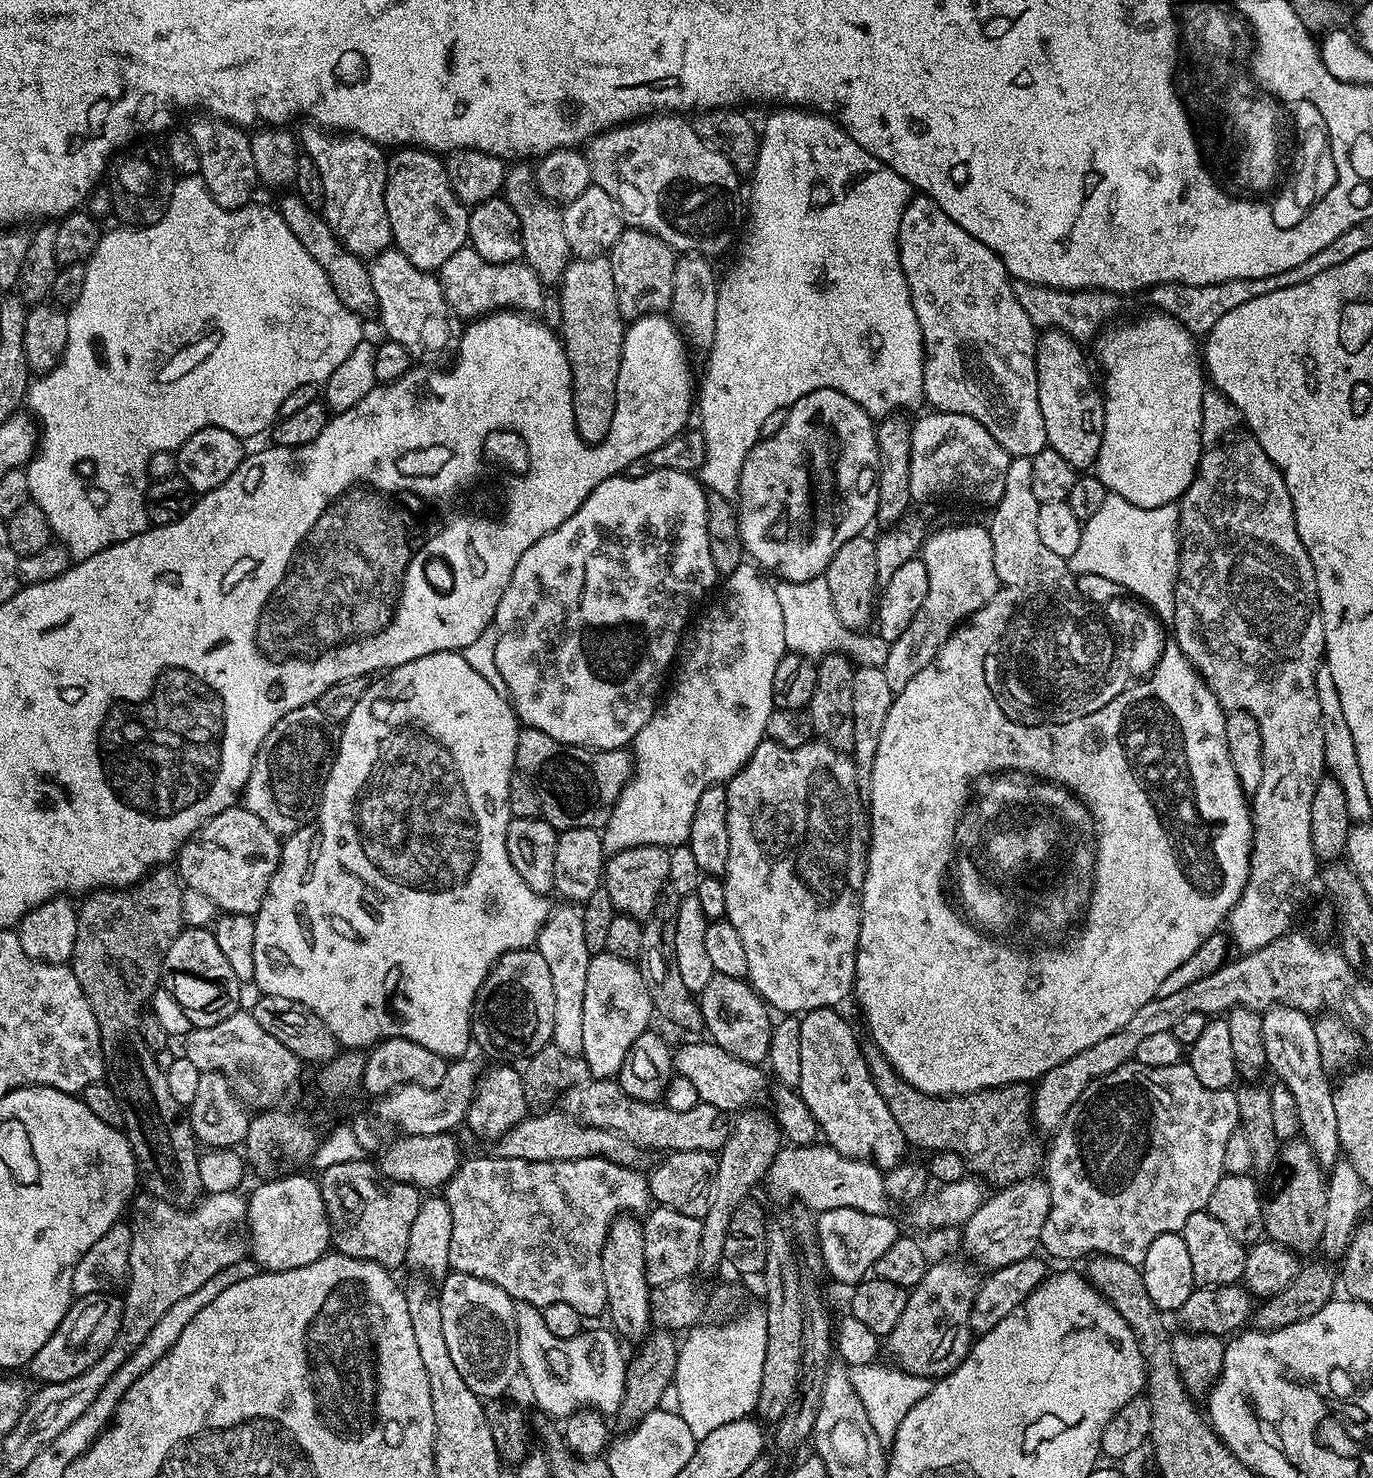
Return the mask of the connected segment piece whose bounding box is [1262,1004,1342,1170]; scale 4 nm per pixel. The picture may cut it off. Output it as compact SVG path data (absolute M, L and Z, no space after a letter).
M1278 1004L1269 1008L1262 1015L1262 1042L1266 1046L1268 1068L1276 1071L1275 1079L1284 1084L1294 1094L1294 1102L1298 1106L1298 1122L1300 1123L1300 1136L1314 1150L1314 1158L1318 1158L1320 1167L1330 1170L1341 1159L1342 1149L1338 1138L1338 1114L1334 1114L1334 1084L1331 1084L1329 1073L1322 1068L1321 1055L1318 1052L1317 1035L1313 1017L1307 1012L1291 1008L1285 1004Z

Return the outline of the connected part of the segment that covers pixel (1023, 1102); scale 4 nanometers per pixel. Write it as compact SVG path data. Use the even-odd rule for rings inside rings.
M874 1046L864 1048L864 1058L868 1062L868 1069L872 1071L872 1081L878 1086L878 1094L882 1094L882 1098L886 1102L886 1106L890 1106L890 1114L894 1114L894 1122L898 1122L898 1126L902 1130L905 1141L909 1145L917 1144L920 1148L928 1148L927 1150L935 1150L938 1152L953 1152L958 1154L968 1163L969 1173L975 1174L981 1181L996 1184L992 1186L1007 1186L1009 1184L1017 1184L1019 1180L1030 1180L1037 1175L1036 1172L1042 1168L1042 1148L1036 1145L1036 1140L1032 1137L1034 1133L1033 1125L1030 1123L1030 1113L1032 1111L1033 1093L1030 1091L1028 1084L1008 1084L1005 1088L983 1088L980 1092L971 1092L968 1096L927 1096L922 1094L914 1086L907 1084L905 1080L900 1079L898 1073L890 1066L890 1062L884 1057Z

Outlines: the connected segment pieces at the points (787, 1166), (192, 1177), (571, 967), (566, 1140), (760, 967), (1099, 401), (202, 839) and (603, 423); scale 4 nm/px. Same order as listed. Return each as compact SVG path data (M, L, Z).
M784 1146L780 1153L772 1159L768 1167L766 1185L768 1192L776 1200L801 1200L813 1213L819 1214L826 1210L838 1210L849 1208L850 1210L862 1210L862 1214L885 1215L889 1211L890 1201L884 1189L884 1172L867 1164L865 1160L852 1160L849 1156L843 1156L831 1146Z
M161 866L127 888L105 888L91 893L85 899L88 901L84 905L81 903L78 908L70 967L74 978L78 978L78 986L82 986L82 994L86 994L90 1010L94 1010L94 1018L98 1022L106 1082L114 1090L118 1106L122 1106L122 1131L132 1147L136 1171L143 1187L145 1184L148 1187L145 1189L160 1200L168 1200L177 1206L191 1206L202 1196L198 1178L198 1141L192 1135L192 1123L189 1122L185 1109L170 1094L165 1069L146 1046L141 1016L153 994L161 987L160 968L164 965L168 941L181 931L184 924L182 884L177 873L170 869L171 867Z
M564 906L549 915L542 926L535 947L550 966L550 978L554 981L554 1030L552 1043L566 1054L582 1053L582 998L586 994L586 966L590 953L586 950L586 937L582 934L582 918L575 907Z
M560 1110L529 1115L495 1141L494 1148L496 1148L494 1156L497 1160L546 1162L547 1160L577 1160L578 1158L600 1156L604 1160L621 1164L627 1168L636 1168L639 1165L640 1155L642 1155L640 1146L633 1144L618 1132L581 1124L579 1120L571 1118Z
M763 739L754 750L754 754L750 754L748 761L742 766L742 770L738 770L738 774L727 781L726 787L726 834L730 834L730 854L726 858L726 870L722 877L724 889L726 890L726 918L730 922L730 926L734 926L734 930L738 930L739 936L742 938L742 947L746 949L746 962L748 963L747 979L752 985L752 989L761 996L768 1005L769 1009L780 1011L780 1014L803 1014L813 1012L819 1008L836 1008L844 999L851 997L854 992L856 983L856 947L858 946L858 934L860 933L860 891L864 889L864 866L866 863L866 812L862 807L862 793L856 785L856 766L845 753L836 751L830 745L823 742L810 742L806 746L798 746L797 748L783 748L778 746L770 739Z
M1059 330L1045 331L1036 345L1036 377L1048 447L1058 450L1072 468L1088 470L1095 465L1102 446L1104 398L1097 381L1092 381L1092 372L1080 348L1077 341Z
M233 806L207 820L180 848L178 876L187 887L206 894L221 913L255 917L270 886L270 878L274 878L280 865L281 847L281 837L275 836L258 814L243 806Z
M607 255L581 256L569 259L564 276L558 285L560 291L560 328L564 354L572 371L572 409L576 433L585 444L600 444L606 434L610 434L610 426L614 422L616 409L616 391L618 390L618 370L622 362L626 321L618 310L618 294L614 290L614 274L612 261Z

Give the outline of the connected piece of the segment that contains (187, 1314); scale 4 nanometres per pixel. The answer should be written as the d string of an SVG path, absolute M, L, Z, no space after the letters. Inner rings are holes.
M251 1258L239 1260L234 1262L234 1266L226 1266L226 1270L214 1274L214 1278L210 1278L210 1282L198 1286L198 1290L194 1290L194 1294L186 1294L186 1298L174 1302L174 1306L170 1306L170 1310L166 1310L166 1314L162 1314L162 1318L158 1318L158 1323L150 1329L150 1334L146 1334L142 1346L138 1346L138 1350L134 1350L134 1354L130 1354L126 1358L126 1362L122 1362L122 1366L118 1366L118 1370L114 1370L110 1382L106 1382L106 1386L102 1386L102 1394L98 1394L98 1398L94 1398L94 1402L90 1402L90 1407L108 1408L108 1412L115 1416L116 1408L120 1404L120 1399L126 1394L126 1390L130 1390L130 1386L138 1378L142 1378L142 1374L146 1374L146 1370L150 1370L150 1366L154 1366L154 1362L161 1360L172 1349L174 1342L178 1342L178 1334L182 1334L182 1330L186 1330L190 1318L194 1318L194 1314L198 1314L198 1310L202 1310L202 1306L210 1306L210 1302L214 1302L214 1298L218 1298L218 1294L222 1294L222 1290L226 1290L226 1286L234 1286L234 1282L255 1276L257 1271L258 1265L255 1260Z

